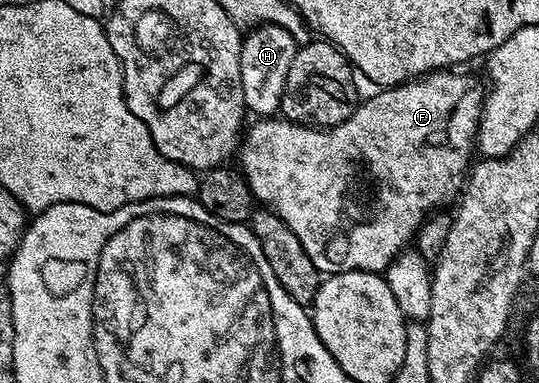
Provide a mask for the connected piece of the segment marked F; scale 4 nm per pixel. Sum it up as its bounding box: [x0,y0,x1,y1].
[238,71,485,275]

